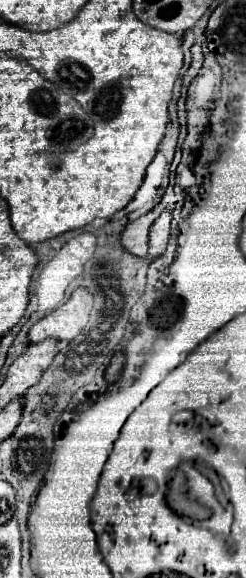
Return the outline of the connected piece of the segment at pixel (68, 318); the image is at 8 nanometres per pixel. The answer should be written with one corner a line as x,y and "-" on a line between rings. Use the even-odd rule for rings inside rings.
78,287
66,305
62,305
60,309
52,311
50,315
32,325
28,333
30,341
40,343
48,337
54,337
58,341
62,339
72,341
88,325
92,305
94,305
94,295
86,287

